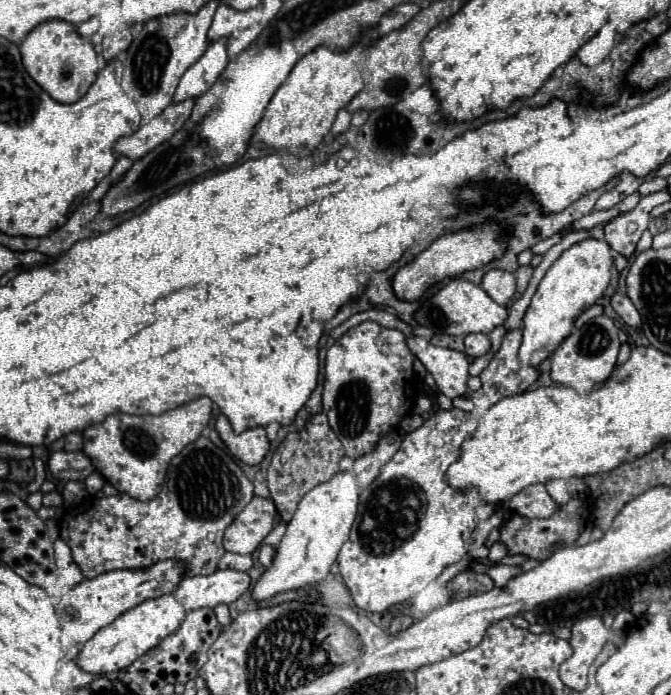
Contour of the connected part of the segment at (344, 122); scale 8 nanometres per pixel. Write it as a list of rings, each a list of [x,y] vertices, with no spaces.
[[[344,108],[344,110],[340,110],[338,112],[338,116],[336,116],[336,120],[334,120],[334,126],[332,126],[332,134],[334,136],[338,136],[338,134],[342,134],[342,132],[346,132],[348,128],[350,128],[350,112]]]

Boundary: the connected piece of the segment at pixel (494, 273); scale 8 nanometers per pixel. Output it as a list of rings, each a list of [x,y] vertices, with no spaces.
[[[488,270],[482,278],[482,288],[494,302],[506,306],[516,292],[516,278],[504,270]]]

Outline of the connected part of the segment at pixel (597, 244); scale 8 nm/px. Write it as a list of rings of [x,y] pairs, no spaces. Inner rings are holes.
[[[586,238],[576,242],[562,256],[548,268],[544,274],[536,294],[532,296],[532,304],[524,314],[522,330],[522,346],[518,358],[526,366],[538,366],[550,352],[558,348],[558,344],[570,334],[574,328],[574,320],[604,294],[606,286],[610,284],[610,270],[614,264],[612,248],[606,240]]]

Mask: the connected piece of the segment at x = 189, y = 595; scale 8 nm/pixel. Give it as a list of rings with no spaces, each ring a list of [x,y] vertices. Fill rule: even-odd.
[[[216,570],[208,576],[186,576],[180,586],[174,590],[174,596],[184,604],[186,610],[198,608],[216,608],[218,604],[236,602],[250,588],[250,576],[238,570]]]

